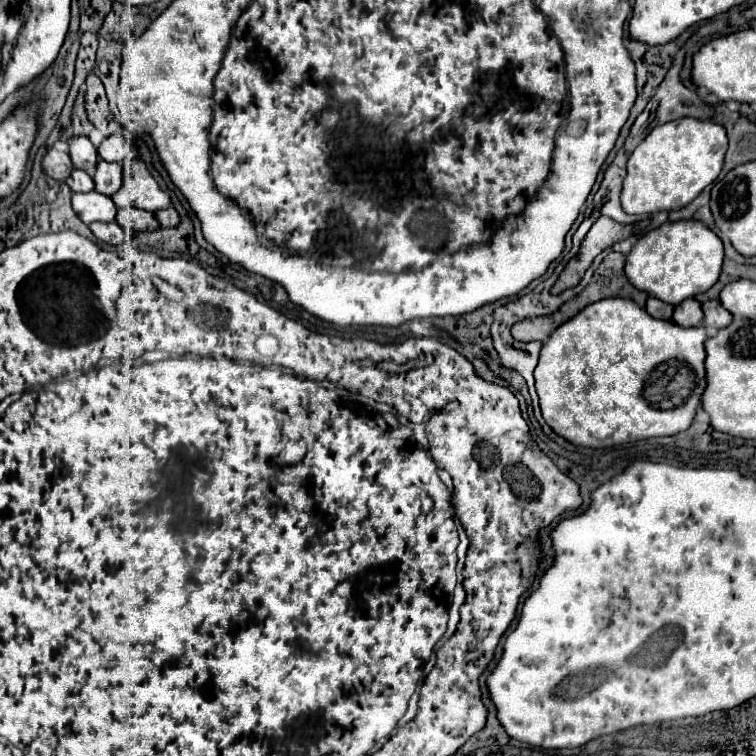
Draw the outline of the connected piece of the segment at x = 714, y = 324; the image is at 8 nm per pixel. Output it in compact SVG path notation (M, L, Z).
M705 301L703 303L703 313L705 313L705 327L709 329L723 329L733 321L733 315L719 303L719 301Z

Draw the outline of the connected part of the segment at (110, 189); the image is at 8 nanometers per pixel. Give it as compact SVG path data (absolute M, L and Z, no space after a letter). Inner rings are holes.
M99 159L97 171L93 175L93 181L95 181L95 191L97 193L113 197L119 191L121 181L123 181L123 167L121 167L121 163L107 163L107 161Z

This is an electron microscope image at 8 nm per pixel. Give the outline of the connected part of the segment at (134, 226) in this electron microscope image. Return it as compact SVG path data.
M127 207L127 209L119 209L117 213L117 221L119 225L129 231L129 233L141 233L141 231L157 231L161 225L157 223L153 213L147 211L139 211L137 207Z

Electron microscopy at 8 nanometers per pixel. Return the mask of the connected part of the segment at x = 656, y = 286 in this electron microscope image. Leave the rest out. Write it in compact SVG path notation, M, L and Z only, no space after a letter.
M667 221L645 233L627 255L625 273L629 281L657 299L679 305L681 301L711 289L721 273L723 243L703 221Z

